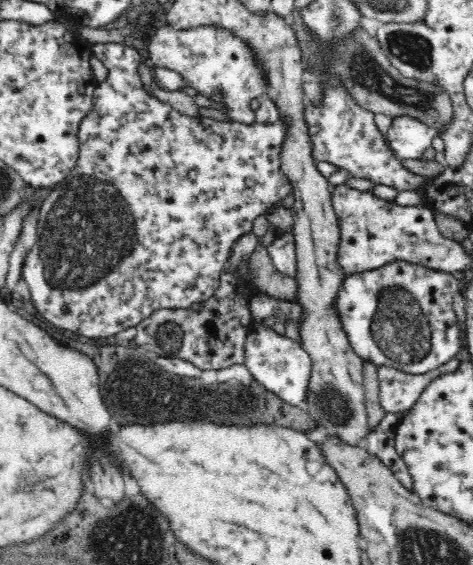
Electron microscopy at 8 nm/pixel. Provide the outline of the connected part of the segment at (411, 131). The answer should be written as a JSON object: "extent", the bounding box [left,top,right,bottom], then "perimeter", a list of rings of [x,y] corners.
{"extent":[386,116,440,160],"perimeter":[[[396,116],[390,130],[386,132],[386,140],[390,144],[390,148],[394,150],[394,154],[400,158],[400,160],[422,160],[422,154],[432,146],[432,140],[438,136],[440,132],[430,128],[428,124],[420,122],[418,118],[412,118],[412,116]]]}

